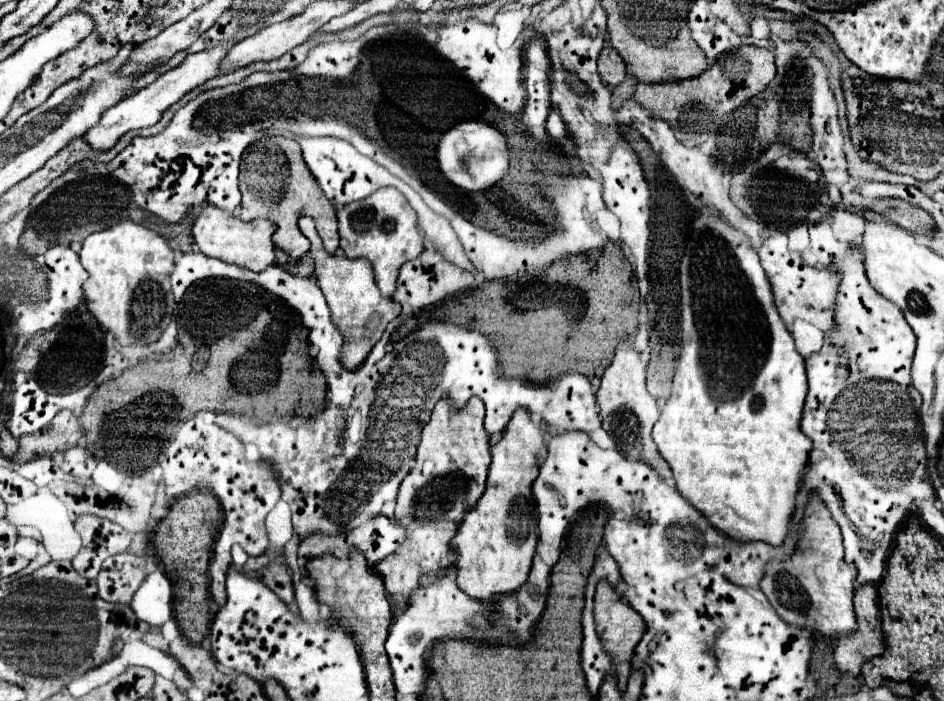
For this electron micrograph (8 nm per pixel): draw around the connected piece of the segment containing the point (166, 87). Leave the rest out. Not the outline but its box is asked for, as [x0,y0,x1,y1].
[83,42,233,152]

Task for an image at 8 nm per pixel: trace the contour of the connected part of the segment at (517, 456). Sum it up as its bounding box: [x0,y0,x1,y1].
[453,410,547,604]

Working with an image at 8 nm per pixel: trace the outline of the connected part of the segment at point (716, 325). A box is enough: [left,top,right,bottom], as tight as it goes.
[653,208,813,546]

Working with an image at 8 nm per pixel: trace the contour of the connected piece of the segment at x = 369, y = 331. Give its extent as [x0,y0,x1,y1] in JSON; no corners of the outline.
[299,216,401,370]

